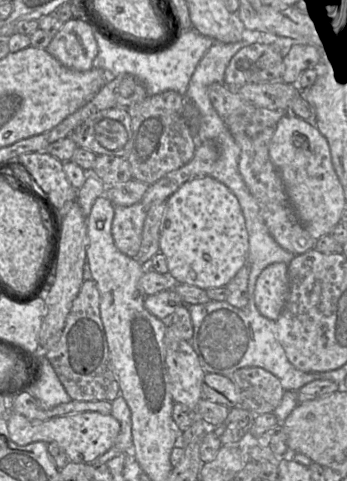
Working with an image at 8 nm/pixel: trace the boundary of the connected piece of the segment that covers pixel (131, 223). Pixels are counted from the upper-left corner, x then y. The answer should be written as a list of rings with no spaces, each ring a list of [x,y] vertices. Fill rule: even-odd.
[[[140,202],[131,206],[115,206],[112,236],[116,247],[135,258],[139,252],[147,208]]]

